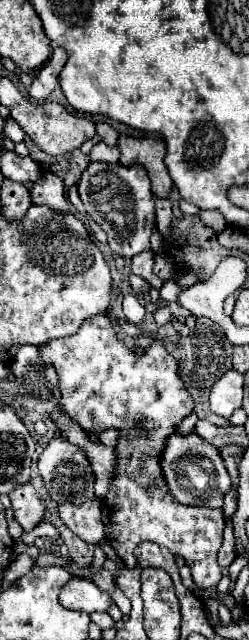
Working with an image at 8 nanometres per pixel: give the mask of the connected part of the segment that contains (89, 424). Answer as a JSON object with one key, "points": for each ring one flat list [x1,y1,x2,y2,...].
{"points":[[108,313,94,315,92,319,86,319,76,335,64,337,64,339,46,341,46,343,38,345,42,363,44,363,44,365,52,365,52,367,56,369,56,375,58,375,58,389,60,389,60,401,58,401,58,403,60,403,60,407,62,407,64,411,68,411,68,415,72,415,72,419,76,419,78,425,82,425,84,429,90,429,90,431,94,431,94,433,100,433,100,431,112,429,112,427,120,429,120,441,118,441,118,445,116,445,116,453,118,453,118,459,120,459,120,467,118,467,116,479,112,481,112,491,110,491,110,493,106,495,106,499,102,501,102,519,104,519,104,527,106,527,106,539,108,539,108,543,112,545,112,549,116,551,116,555,122,559,122,563,124,563,128,569,132,569,134,563,136,563,134,549,136,549,140,543,144,543,144,541,156,543,156,545,160,545,160,547,166,547,174,557,182,557,182,559,186,561,186,565,188,565,190,571,192,571,192,579,194,579,194,583,196,583,198,589,210,589,210,587,214,587,214,585,222,579,220,565,218,565,218,561,216,561,216,553,218,553,218,549,220,549,220,545,222,545,222,531,224,531,224,525,226,525,224,513,222,513,222,509,190,507,190,505,176,503,176,501,168,495,168,489,164,487,164,479,162,479,162,475,160,475,160,451,162,451,162,447,164,447,164,439,172,433,172,427,176,427,176,423,180,423,180,419,184,419,184,415,188,415,188,413,194,409,194,401,192,401,190,393,182,387,182,379,180,379,178,373,176,373,176,369,178,369,176,359,168,353,164,339,152,339,150,347,148,347,142,355,136,355,134,351,128,349,128,345,126,345,122,339,118,339,118,335,116,335,116,325,118,325,118,323,112,321,112,319,108,317]]}

